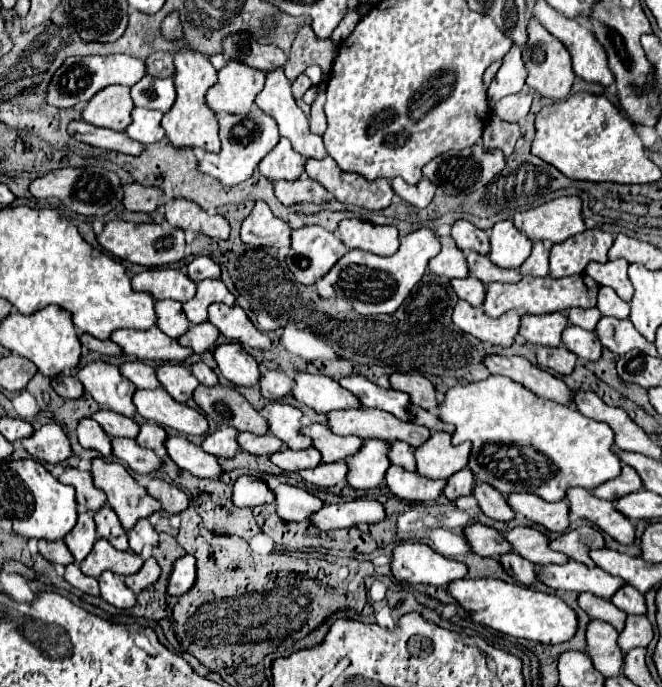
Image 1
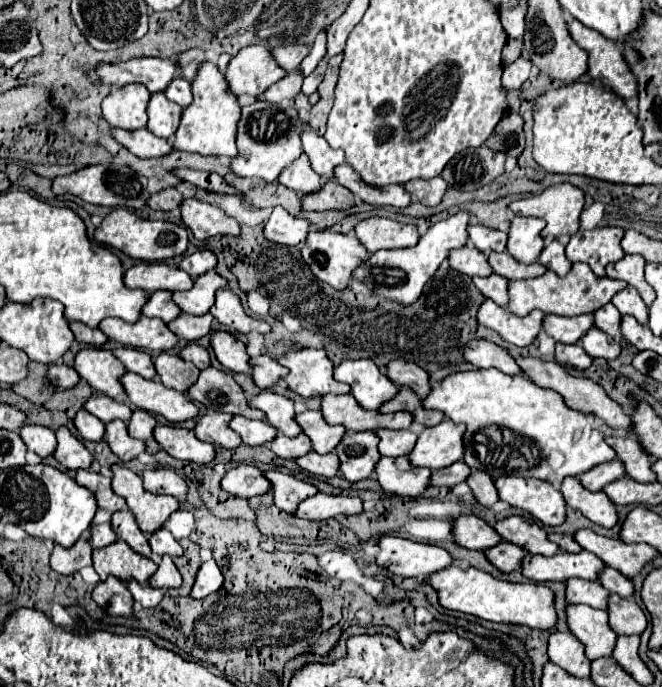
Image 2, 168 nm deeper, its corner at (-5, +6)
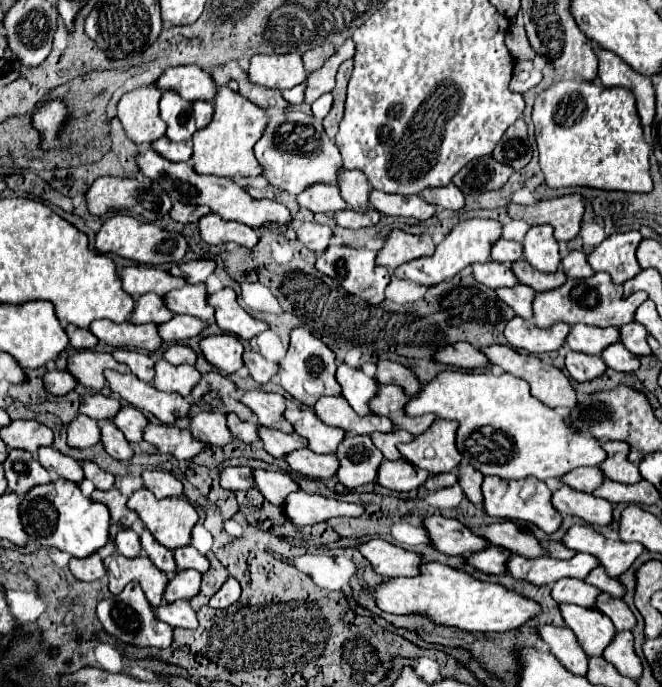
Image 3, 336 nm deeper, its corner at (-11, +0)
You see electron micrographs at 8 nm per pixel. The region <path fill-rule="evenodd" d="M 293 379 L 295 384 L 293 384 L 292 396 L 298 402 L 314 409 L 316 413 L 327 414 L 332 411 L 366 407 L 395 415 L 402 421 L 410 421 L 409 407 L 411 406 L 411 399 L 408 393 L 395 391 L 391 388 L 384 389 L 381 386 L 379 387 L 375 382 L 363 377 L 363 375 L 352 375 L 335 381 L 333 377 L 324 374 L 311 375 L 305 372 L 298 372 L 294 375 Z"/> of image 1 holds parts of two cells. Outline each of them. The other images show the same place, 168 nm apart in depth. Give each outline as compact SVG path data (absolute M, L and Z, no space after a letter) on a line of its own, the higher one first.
M298 372L293 379L295 384L292 396L298 402L314 409L316 413L327 414L332 411L363 407L356 395L342 387L333 377Z
M352 375L339 380L340 385L356 395L363 407L378 409L395 415L402 421L410 421L409 407L411 399L408 393L384 389L363 375Z

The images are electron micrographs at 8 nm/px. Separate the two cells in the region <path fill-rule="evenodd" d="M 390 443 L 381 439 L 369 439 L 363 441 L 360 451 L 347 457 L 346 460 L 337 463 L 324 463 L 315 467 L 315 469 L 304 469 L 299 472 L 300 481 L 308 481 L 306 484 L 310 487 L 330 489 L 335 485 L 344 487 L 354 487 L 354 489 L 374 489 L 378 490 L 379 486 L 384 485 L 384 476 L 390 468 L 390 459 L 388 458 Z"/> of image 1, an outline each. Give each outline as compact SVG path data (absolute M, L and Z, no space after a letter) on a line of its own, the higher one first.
M381 439L363 441L360 451L347 457L347 487L374 489L384 485L384 476L390 468L388 458L390 443Z
M346 460L337 463L324 463L315 469L304 469L299 472L300 481L308 481L310 487L330 489L335 485L347 487L348 465Z

